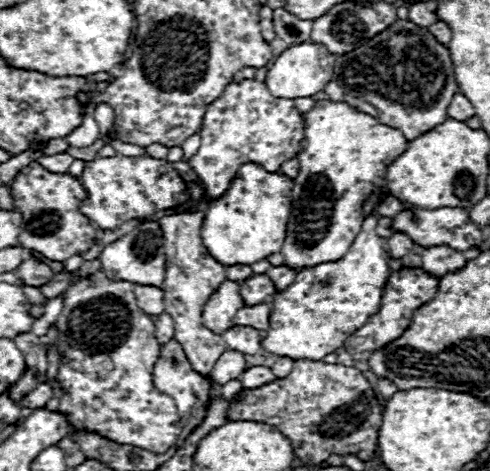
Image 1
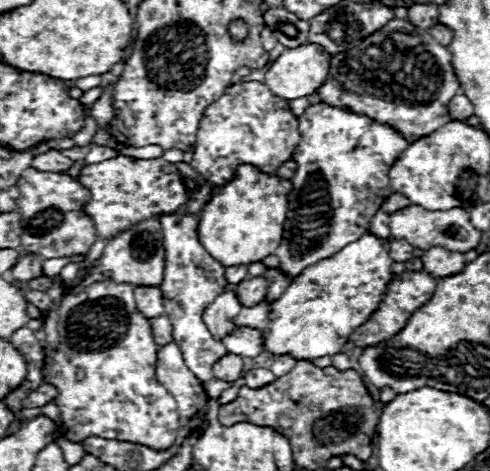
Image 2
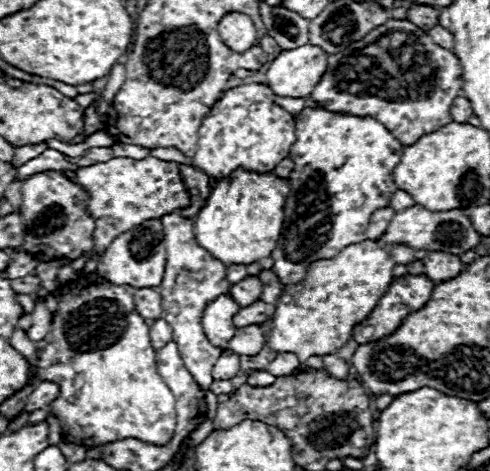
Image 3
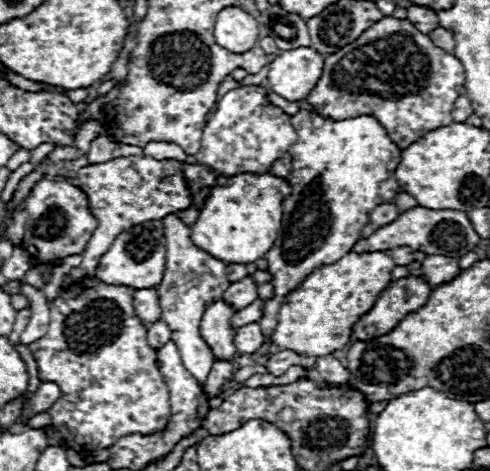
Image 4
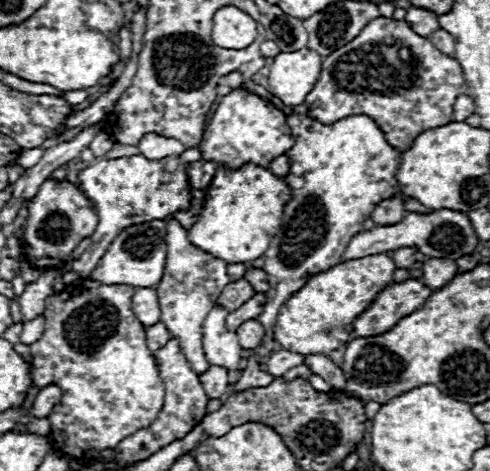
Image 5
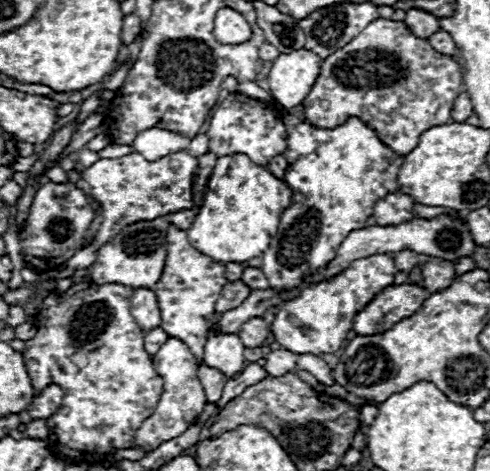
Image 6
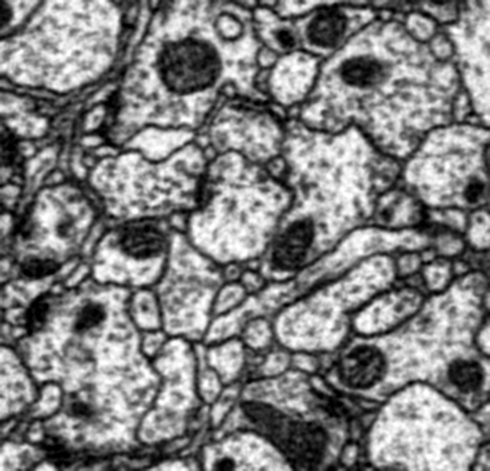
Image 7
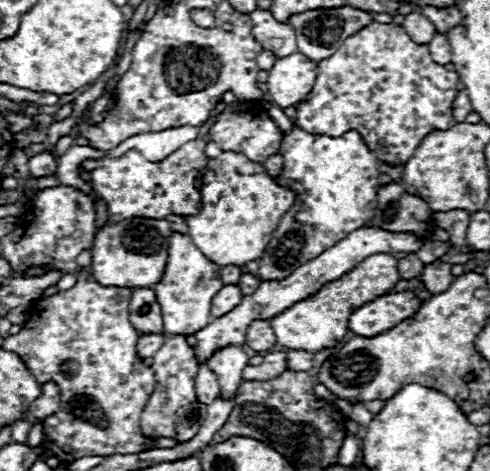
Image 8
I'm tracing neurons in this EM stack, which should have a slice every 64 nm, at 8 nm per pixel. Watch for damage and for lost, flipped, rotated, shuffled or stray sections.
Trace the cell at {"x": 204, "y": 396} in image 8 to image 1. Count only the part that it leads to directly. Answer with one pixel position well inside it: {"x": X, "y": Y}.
{"x": 232, "y": 366}

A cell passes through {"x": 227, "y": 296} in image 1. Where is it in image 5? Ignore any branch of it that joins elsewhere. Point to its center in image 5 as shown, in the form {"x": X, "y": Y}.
{"x": 221, "y": 347}

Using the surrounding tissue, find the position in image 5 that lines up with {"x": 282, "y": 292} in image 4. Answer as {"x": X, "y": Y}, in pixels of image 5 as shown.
{"x": 282, "y": 292}

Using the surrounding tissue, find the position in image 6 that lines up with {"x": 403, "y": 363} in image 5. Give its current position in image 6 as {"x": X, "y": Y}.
{"x": 403, "y": 363}

